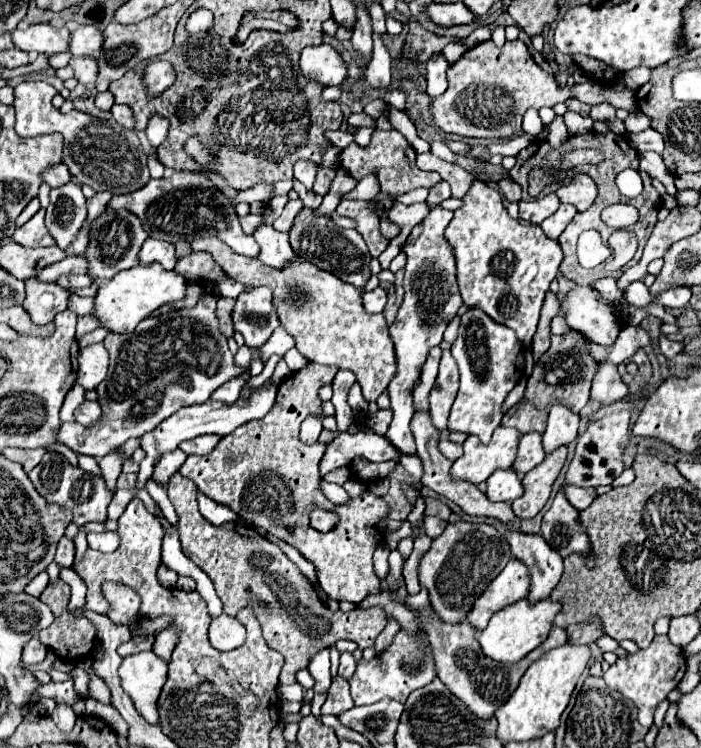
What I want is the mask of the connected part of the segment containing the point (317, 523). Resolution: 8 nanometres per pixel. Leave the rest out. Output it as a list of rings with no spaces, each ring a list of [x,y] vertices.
[[[317,508],[310,514],[310,526],[323,533],[333,529],[338,521],[339,518],[336,514],[322,509]]]

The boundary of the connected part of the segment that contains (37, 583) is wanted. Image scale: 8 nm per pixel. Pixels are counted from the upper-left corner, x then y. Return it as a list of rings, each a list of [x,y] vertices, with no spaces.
[[[43,571],[33,581],[29,581],[29,585],[25,587],[25,593],[27,595],[33,595],[33,597],[39,597],[43,593],[43,589],[47,587],[47,583],[49,583],[49,579],[47,579],[47,573]]]

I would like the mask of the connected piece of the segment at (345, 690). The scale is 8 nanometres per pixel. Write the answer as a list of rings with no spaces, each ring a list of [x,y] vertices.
[[[335,675],[331,679],[331,687],[337,687],[337,689],[331,689],[331,695],[327,697],[325,705],[321,707],[321,713],[329,713],[329,715],[339,715],[341,711],[347,711],[353,707],[353,699],[349,695],[349,683]]]

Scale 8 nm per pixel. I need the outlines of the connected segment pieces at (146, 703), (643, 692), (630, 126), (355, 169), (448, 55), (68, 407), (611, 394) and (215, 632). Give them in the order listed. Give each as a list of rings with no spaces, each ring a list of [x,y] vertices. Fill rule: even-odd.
[[[153,651],[135,653],[123,659],[119,667],[121,687],[133,699],[139,715],[151,723],[159,723],[157,699],[163,683],[167,681],[167,663]]]
[[[657,635],[647,649],[631,653],[627,657],[619,657],[617,663],[611,665],[609,671],[603,675],[603,679],[611,689],[615,689],[615,691],[623,693],[623,697],[631,699],[639,709],[639,723],[645,727],[651,727],[657,705],[663,699],[667,699],[667,695],[679,685],[683,675],[685,675],[683,649],[673,645],[667,639],[667,635]]]
[[[633,111],[625,119],[625,127],[629,133],[637,133],[637,131],[643,131],[649,127],[649,119],[645,115],[641,115],[639,111]]]
[[[375,129],[373,137],[371,137],[371,143],[367,147],[359,147],[357,143],[351,143],[347,149],[341,151],[341,167],[347,169],[349,173],[353,173],[353,177],[359,181],[363,179],[367,173],[375,173],[379,175],[379,185],[381,185],[381,193],[371,201],[375,211],[379,213],[381,217],[381,233],[385,237],[395,237],[399,233],[399,227],[395,223],[391,223],[387,219],[387,211],[389,207],[393,205],[395,197],[401,195],[401,193],[407,193],[415,187],[425,187],[425,189],[431,189],[433,185],[437,185],[441,181],[439,173],[429,173],[429,171],[421,171],[417,165],[415,165],[415,149],[407,143],[407,139],[391,129],[391,131],[379,131]]]
[[[451,42],[442,50],[442,53],[447,61],[453,64],[467,51],[467,49],[468,47],[461,45],[459,42]]]
[[[75,383],[73,389],[67,393],[65,401],[63,401],[63,407],[61,407],[61,421],[75,421],[73,413],[75,409],[85,401],[85,391]]]
[[[601,359],[599,361],[599,369],[593,377],[593,387],[591,387],[591,397],[601,403],[603,407],[607,405],[613,405],[617,401],[621,401],[625,395],[627,395],[627,385],[623,383],[619,371],[617,371],[617,365],[607,361],[607,359]]]
[[[221,613],[209,627],[209,641],[219,651],[231,651],[245,643],[245,627],[235,617]]]

